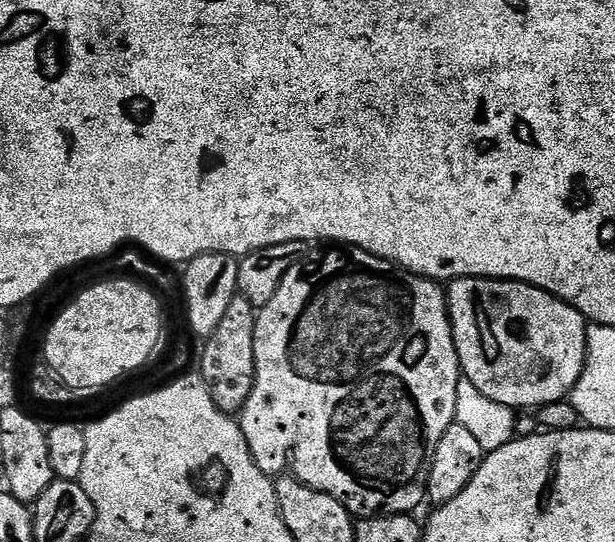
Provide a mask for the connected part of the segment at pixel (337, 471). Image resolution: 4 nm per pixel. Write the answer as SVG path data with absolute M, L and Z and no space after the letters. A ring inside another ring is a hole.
M320 246L317 248L320 249L318 249L313 256L311 253L307 259L296 264L290 271L288 271L288 273L282 278L282 282L278 286L274 298L270 298L270 302L266 302L264 307L257 311L256 329L254 330L254 366L256 367L256 377L254 378L254 386L250 390L250 398L246 402L244 409L238 413L240 429L246 438L246 442L250 446L250 455L252 455L254 462L263 472L267 472L268 475L273 478L289 472L306 486L310 486L319 492L330 494L338 502L342 502L344 507L352 513L353 517L371 518L373 516L403 516L405 514L415 513L415 508L418 507L420 503L425 503L426 500L428 475L432 469L434 450L438 450L438 442L442 442L442 434L446 434L446 430L449 426L456 423L458 382L462 378L462 373L460 370L460 359L456 353L454 338L452 337L452 323L448 317L448 297L445 289L441 287L437 281L428 280L425 276L415 276L413 272L408 272L405 268L400 268L396 264L391 264L388 260L378 258L374 254L370 254L361 248L354 248L351 246Z

